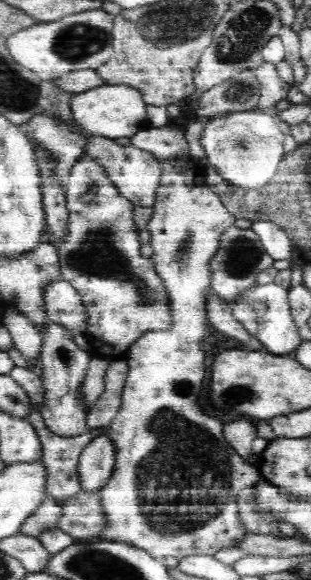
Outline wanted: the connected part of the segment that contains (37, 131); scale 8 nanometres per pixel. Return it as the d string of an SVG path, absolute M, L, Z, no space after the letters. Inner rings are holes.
M41 114L34 117L32 121L21 125L21 129L26 137L32 142L35 148L46 148L50 156L56 158L56 180L66 187L67 177L75 160L86 155L83 145L89 137L88 132L85 137L80 133L75 133L70 125L60 125L50 114Z

